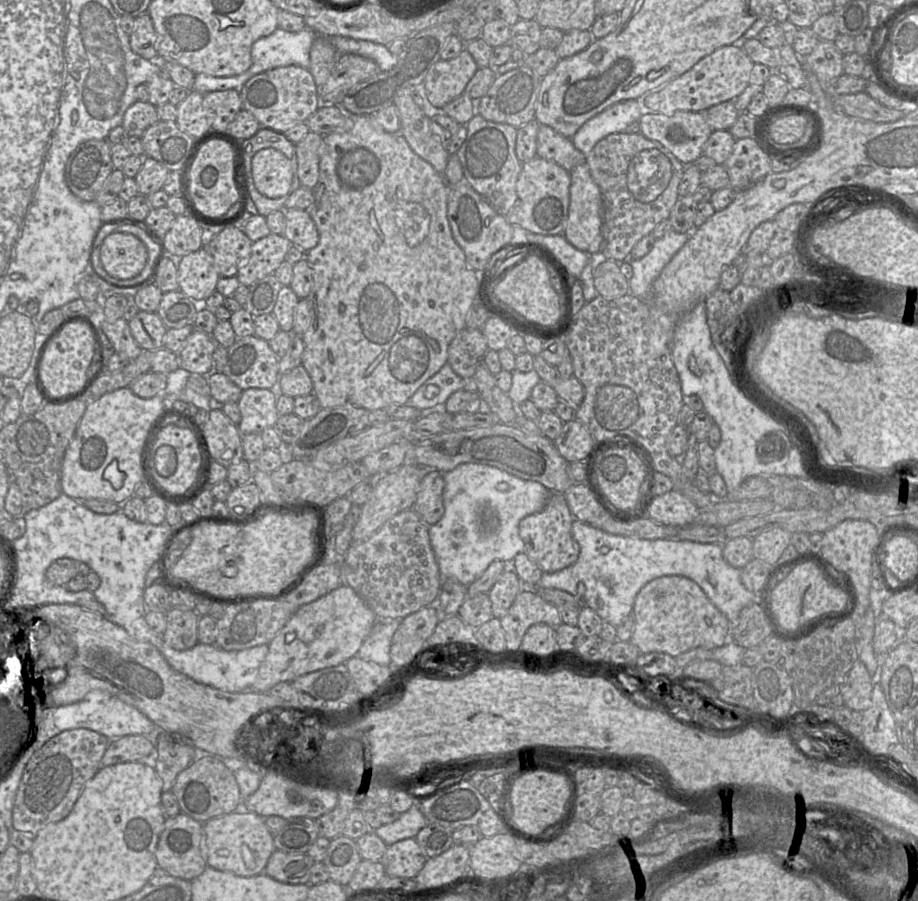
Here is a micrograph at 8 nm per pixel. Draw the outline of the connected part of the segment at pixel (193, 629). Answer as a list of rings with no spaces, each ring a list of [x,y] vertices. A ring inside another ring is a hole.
[[[172,608],[167,614],[167,627],[163,639],[175,650],[188,650],[198,644],[198,620],[193,610]]]

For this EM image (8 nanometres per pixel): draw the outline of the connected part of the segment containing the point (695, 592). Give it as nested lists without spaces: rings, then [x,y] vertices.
[[[662,576],[647,583],[633,607],[635,628],[630,642],[642,654],[665,653],[674,658],[694,648],[715,649],[730,639],[731,624],[701,587],[683,576]]]

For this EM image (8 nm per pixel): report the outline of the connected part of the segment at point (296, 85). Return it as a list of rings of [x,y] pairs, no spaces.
[[[295,65],[260,73],[248,80],[239,92],[243,109],[252,113],[262,127],[283,133],[298,123],[305,123],[321,106],[316,83],[310,70]]]

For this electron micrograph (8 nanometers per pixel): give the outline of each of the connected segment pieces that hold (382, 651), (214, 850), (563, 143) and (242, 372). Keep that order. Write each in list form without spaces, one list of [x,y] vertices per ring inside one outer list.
[[[379,620],[364,641],[357,656],[365,661],[379,665],[390,666],[390,648],[392,638],[399,626],[400,620]]]
[[[245,809],[214,817],[203,823],[206,838],[207,865],[241,877],[252,877],[264,872],[267,862],[276,850],[274,836],[265,824],[265,818]]]
[[[540,124],[538,130],[537,156],[554,162],[569,172],[586,162],[586,156],[575,148],[571,138],[544,124]]]
[[[255,335],[236,338],[227,348],[223,373],[241,390],[277,389],[279,358],[271,349],[269,341]]]

